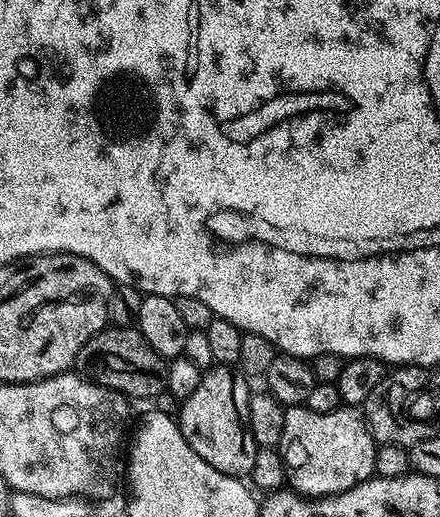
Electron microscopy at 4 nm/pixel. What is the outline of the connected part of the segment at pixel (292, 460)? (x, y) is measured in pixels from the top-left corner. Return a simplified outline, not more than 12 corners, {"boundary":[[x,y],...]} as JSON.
{"boundary":[[286,407],[289,485],[326,498],[375,477],[361,409]]}

